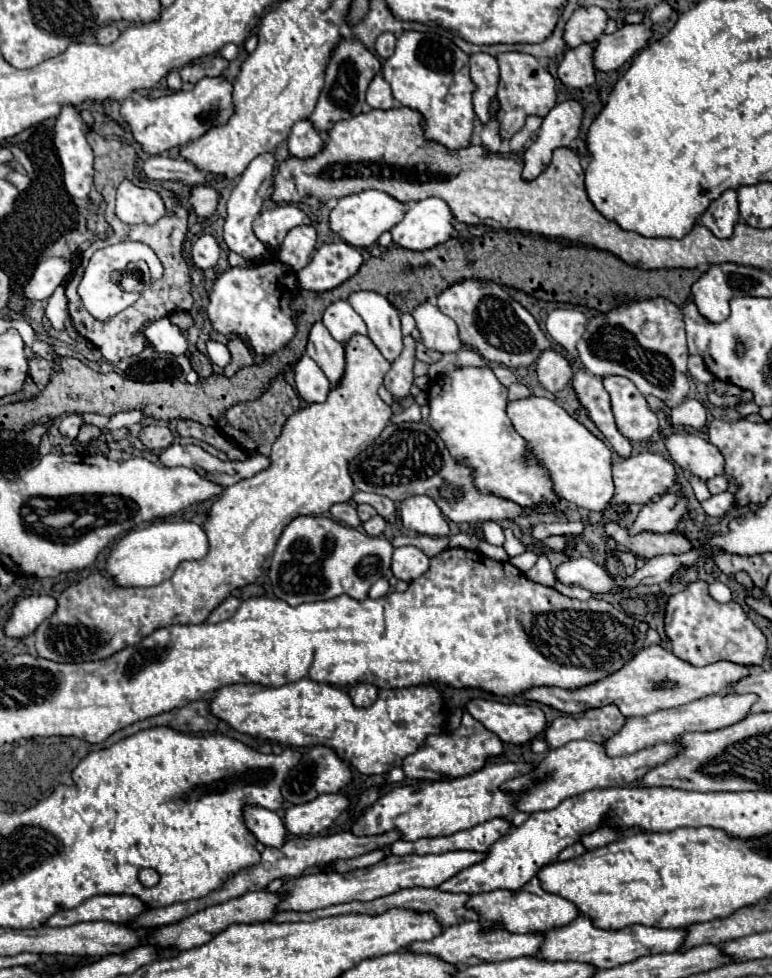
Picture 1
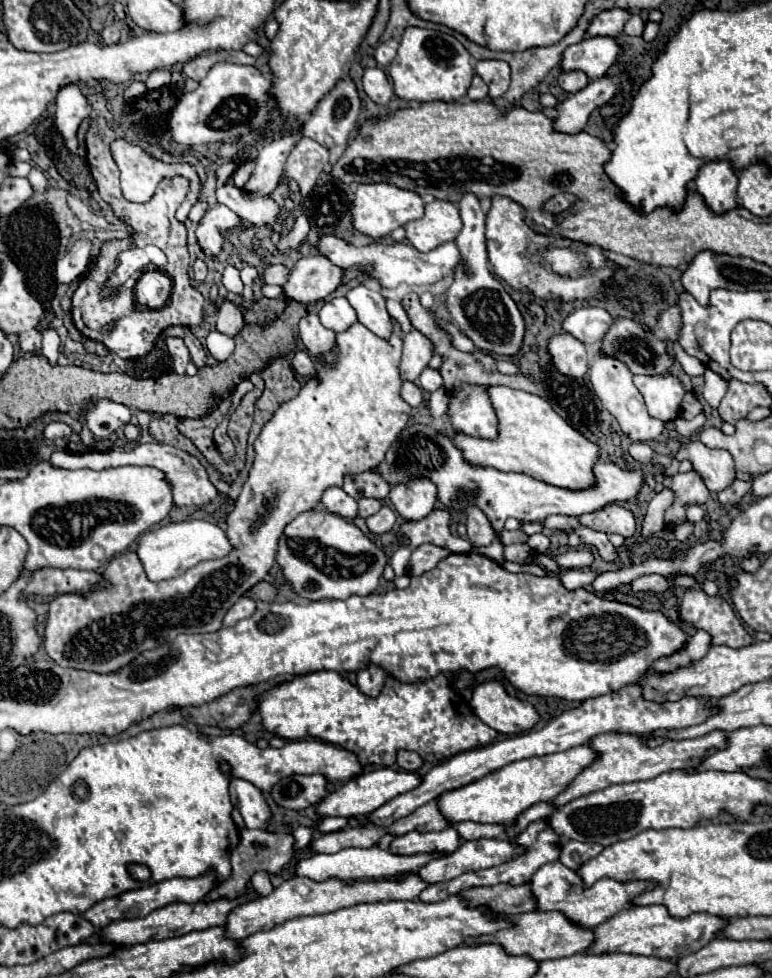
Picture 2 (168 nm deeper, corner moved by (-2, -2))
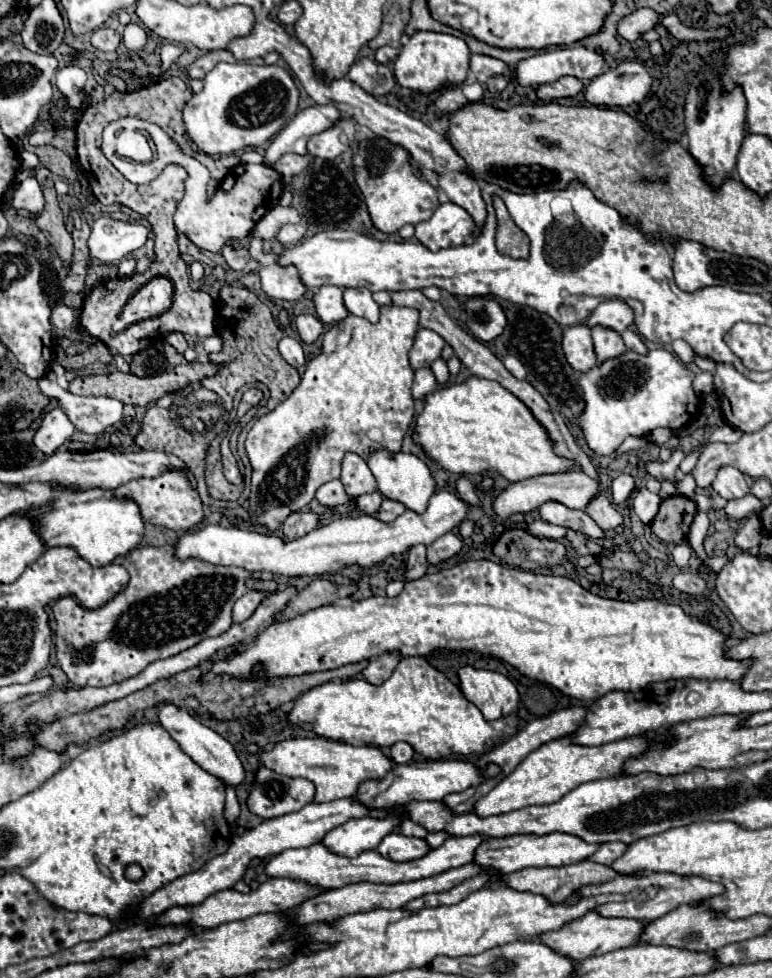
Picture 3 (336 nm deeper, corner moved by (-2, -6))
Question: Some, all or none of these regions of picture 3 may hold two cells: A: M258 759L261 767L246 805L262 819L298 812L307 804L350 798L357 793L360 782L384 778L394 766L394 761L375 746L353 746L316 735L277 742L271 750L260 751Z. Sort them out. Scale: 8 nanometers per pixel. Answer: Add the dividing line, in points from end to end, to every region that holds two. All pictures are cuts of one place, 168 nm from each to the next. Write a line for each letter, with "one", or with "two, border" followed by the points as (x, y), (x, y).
A: two, border (261, 766), (291, 777), (305, 777), (308, 779), (315, 786), (314, 802)

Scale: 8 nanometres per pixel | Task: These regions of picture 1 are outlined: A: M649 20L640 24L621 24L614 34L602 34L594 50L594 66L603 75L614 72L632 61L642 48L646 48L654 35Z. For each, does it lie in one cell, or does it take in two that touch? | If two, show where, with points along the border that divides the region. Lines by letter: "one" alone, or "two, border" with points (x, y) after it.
A: one

